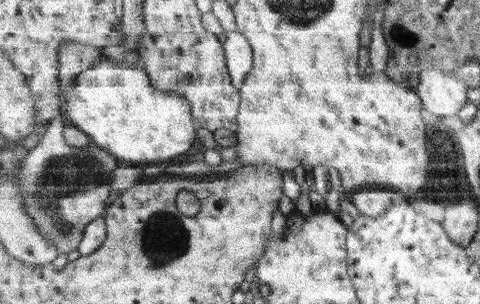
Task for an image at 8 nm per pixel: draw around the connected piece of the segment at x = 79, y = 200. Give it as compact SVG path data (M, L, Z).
M65 114L50 121L47 130L31 143L25 158L21 160L22 169L16 176L18 185L22 188L22 196L25 198L28 215L34 218L39 231L47 236L49 243L65 255L69 252L79 251L87 226L95 219L105 216L108 207L105 205L105 200L111 194L113 172L119 168L119 159L104 148L95 144L91 144L87 148L71 146L66 141L64 134L66 123Z

